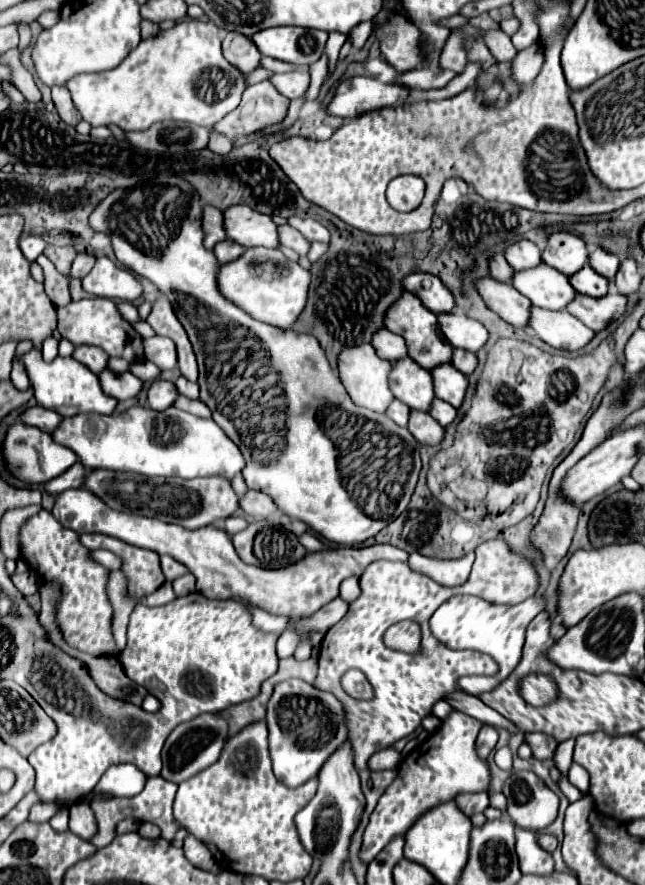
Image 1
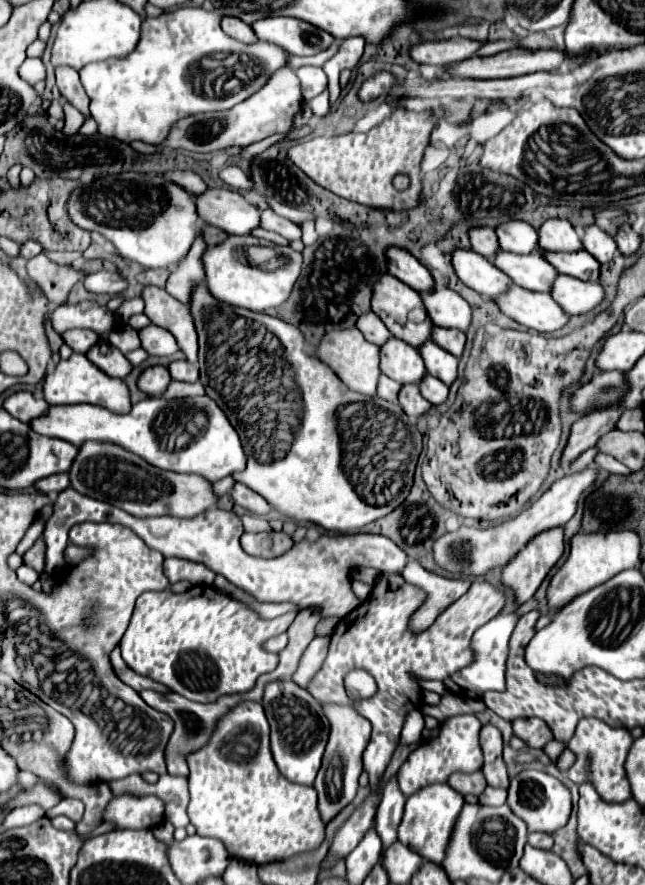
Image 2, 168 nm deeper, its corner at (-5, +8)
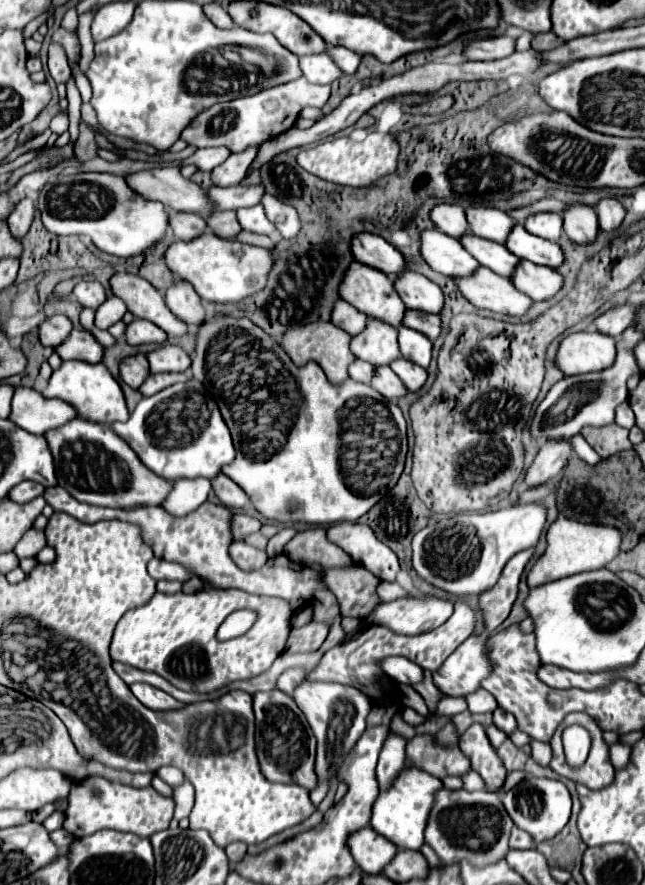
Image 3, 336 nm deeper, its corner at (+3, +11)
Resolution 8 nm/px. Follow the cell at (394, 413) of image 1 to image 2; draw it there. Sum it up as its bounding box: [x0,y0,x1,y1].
[378,375,402,403]

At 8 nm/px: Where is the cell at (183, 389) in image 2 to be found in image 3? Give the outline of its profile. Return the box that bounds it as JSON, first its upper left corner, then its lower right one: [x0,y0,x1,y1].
[138,372,188,396]

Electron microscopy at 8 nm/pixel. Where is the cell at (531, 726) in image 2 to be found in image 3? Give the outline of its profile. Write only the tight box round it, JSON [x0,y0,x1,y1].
[492,708,516,734]

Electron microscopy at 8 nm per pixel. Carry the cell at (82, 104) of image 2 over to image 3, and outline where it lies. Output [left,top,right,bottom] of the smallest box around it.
[48,42,70,84]

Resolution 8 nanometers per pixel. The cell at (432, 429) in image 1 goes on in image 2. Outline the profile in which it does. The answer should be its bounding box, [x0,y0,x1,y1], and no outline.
[400,385,432,417]

